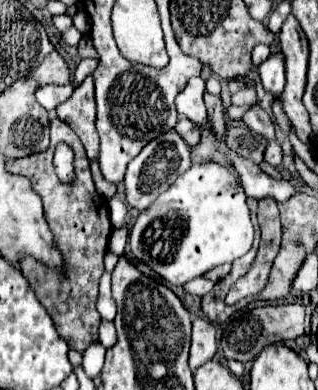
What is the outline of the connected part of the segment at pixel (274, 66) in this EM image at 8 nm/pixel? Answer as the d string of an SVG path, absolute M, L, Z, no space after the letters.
M273 54L269 56L261 66L259 66L259 76L265 92L279 96L285 88L285 66L283 66L283 54Z

